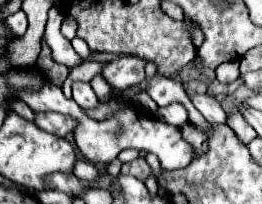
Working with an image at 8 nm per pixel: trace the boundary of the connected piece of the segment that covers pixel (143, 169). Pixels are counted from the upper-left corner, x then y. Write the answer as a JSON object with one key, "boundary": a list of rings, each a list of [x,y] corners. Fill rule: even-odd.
{"boundary":[[[139,157],[139,159],[131,161],[131,163],[125,163],[123,169],[121,169],[121,175],[133,175],[139,181],[145,181],[151,175],[151,167],[147,165],[147,161],[143,157]]]}

